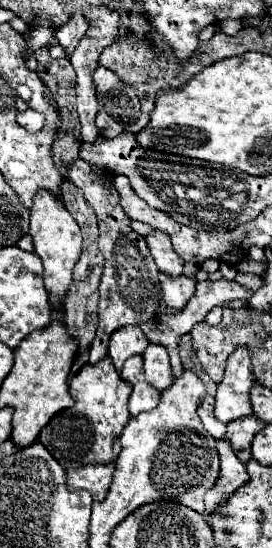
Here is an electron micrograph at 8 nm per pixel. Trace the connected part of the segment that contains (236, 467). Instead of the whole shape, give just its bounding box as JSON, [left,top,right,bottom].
[205,438,249,514]

